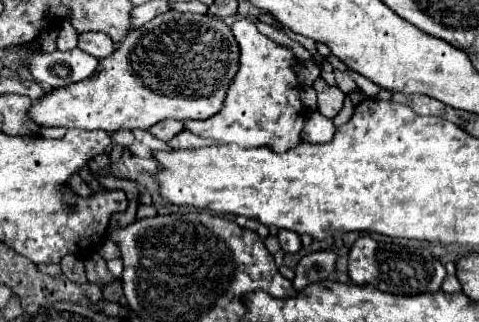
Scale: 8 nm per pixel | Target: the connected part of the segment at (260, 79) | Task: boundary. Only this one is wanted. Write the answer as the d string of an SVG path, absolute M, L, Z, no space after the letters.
M240 19L232 25L232 33L242 49L238 77L226 93L222 113L206 120L186 120L184 127L203 138L219 143L236 143L240 147L270 147L274 153L284 153L300 143L300 133L306 123L304 105L300 101L300 83L294 73L296 57L290 49L276 45L262 35L254 23Z

